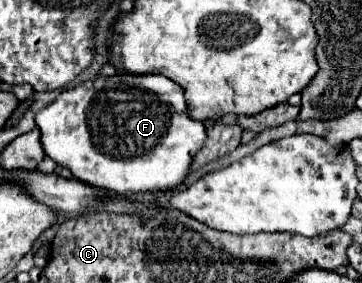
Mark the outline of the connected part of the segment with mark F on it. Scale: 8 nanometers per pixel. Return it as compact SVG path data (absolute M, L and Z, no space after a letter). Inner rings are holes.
M116 74L116 76L98 76L96 80L90 80L90 82L84 82L84 84L78 84L76 88L70 88L70 90L64 90L56 96L56 100L52 104L48 104L46 108L42 108L40 112L36 112L34 116L34 122L40 130L40 140L42 140L42 146L44 146L44 152L58 164L58 166L64 166L72 172L72 176L88 186L94 186L94 188L100 188L100 190L106 190L106 192L114 192L114 194L134 194L134 192L142 192L142 194L154 194L154 192L164 192L168 186L180 186L184 182L184 178L188 176L188 170L190 170L190 164L192 164L192 158L194 154L198 152L198 148L202 148L204 144L204 122L198 122L198 120L192 120L186 112L186 104L184 104L184 92L172 82L168 80L166 76L154 76L154 74Z

